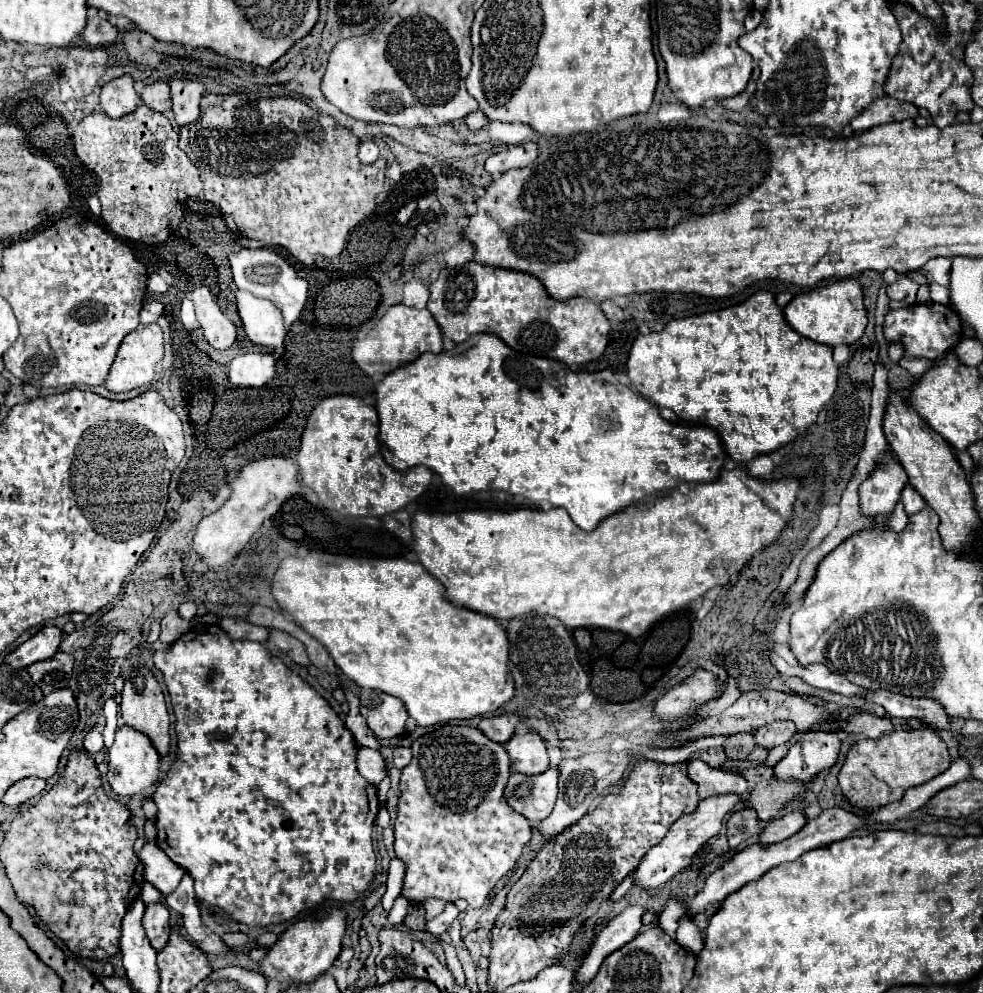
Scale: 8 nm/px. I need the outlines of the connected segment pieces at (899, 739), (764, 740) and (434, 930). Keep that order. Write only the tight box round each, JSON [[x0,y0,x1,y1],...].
[[839,724,951,808],[753,720,795,750],[427,904,459,936]]

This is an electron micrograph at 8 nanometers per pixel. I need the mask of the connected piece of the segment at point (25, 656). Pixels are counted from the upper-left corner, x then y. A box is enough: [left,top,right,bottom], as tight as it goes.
[5,624,65,670]

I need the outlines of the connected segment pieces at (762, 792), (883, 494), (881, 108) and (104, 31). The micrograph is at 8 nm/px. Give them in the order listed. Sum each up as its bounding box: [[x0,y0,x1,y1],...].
[[745,780,809,822],[859,456,907,518],[851,96,917,132],[83,16,119,46]]

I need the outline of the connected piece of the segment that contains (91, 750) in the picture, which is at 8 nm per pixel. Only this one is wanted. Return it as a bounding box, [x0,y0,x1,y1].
[83,730,103,754]

